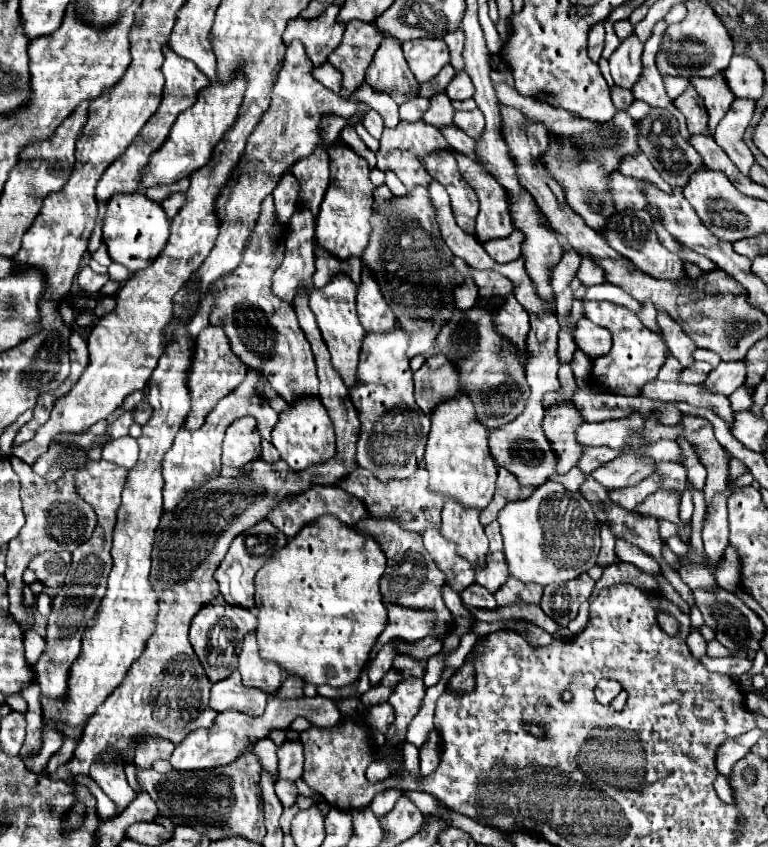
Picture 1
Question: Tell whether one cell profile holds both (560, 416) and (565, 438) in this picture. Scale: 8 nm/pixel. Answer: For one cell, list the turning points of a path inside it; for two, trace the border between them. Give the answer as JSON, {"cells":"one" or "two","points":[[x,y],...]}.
{"cells":"one","points":[[556,430]]}

